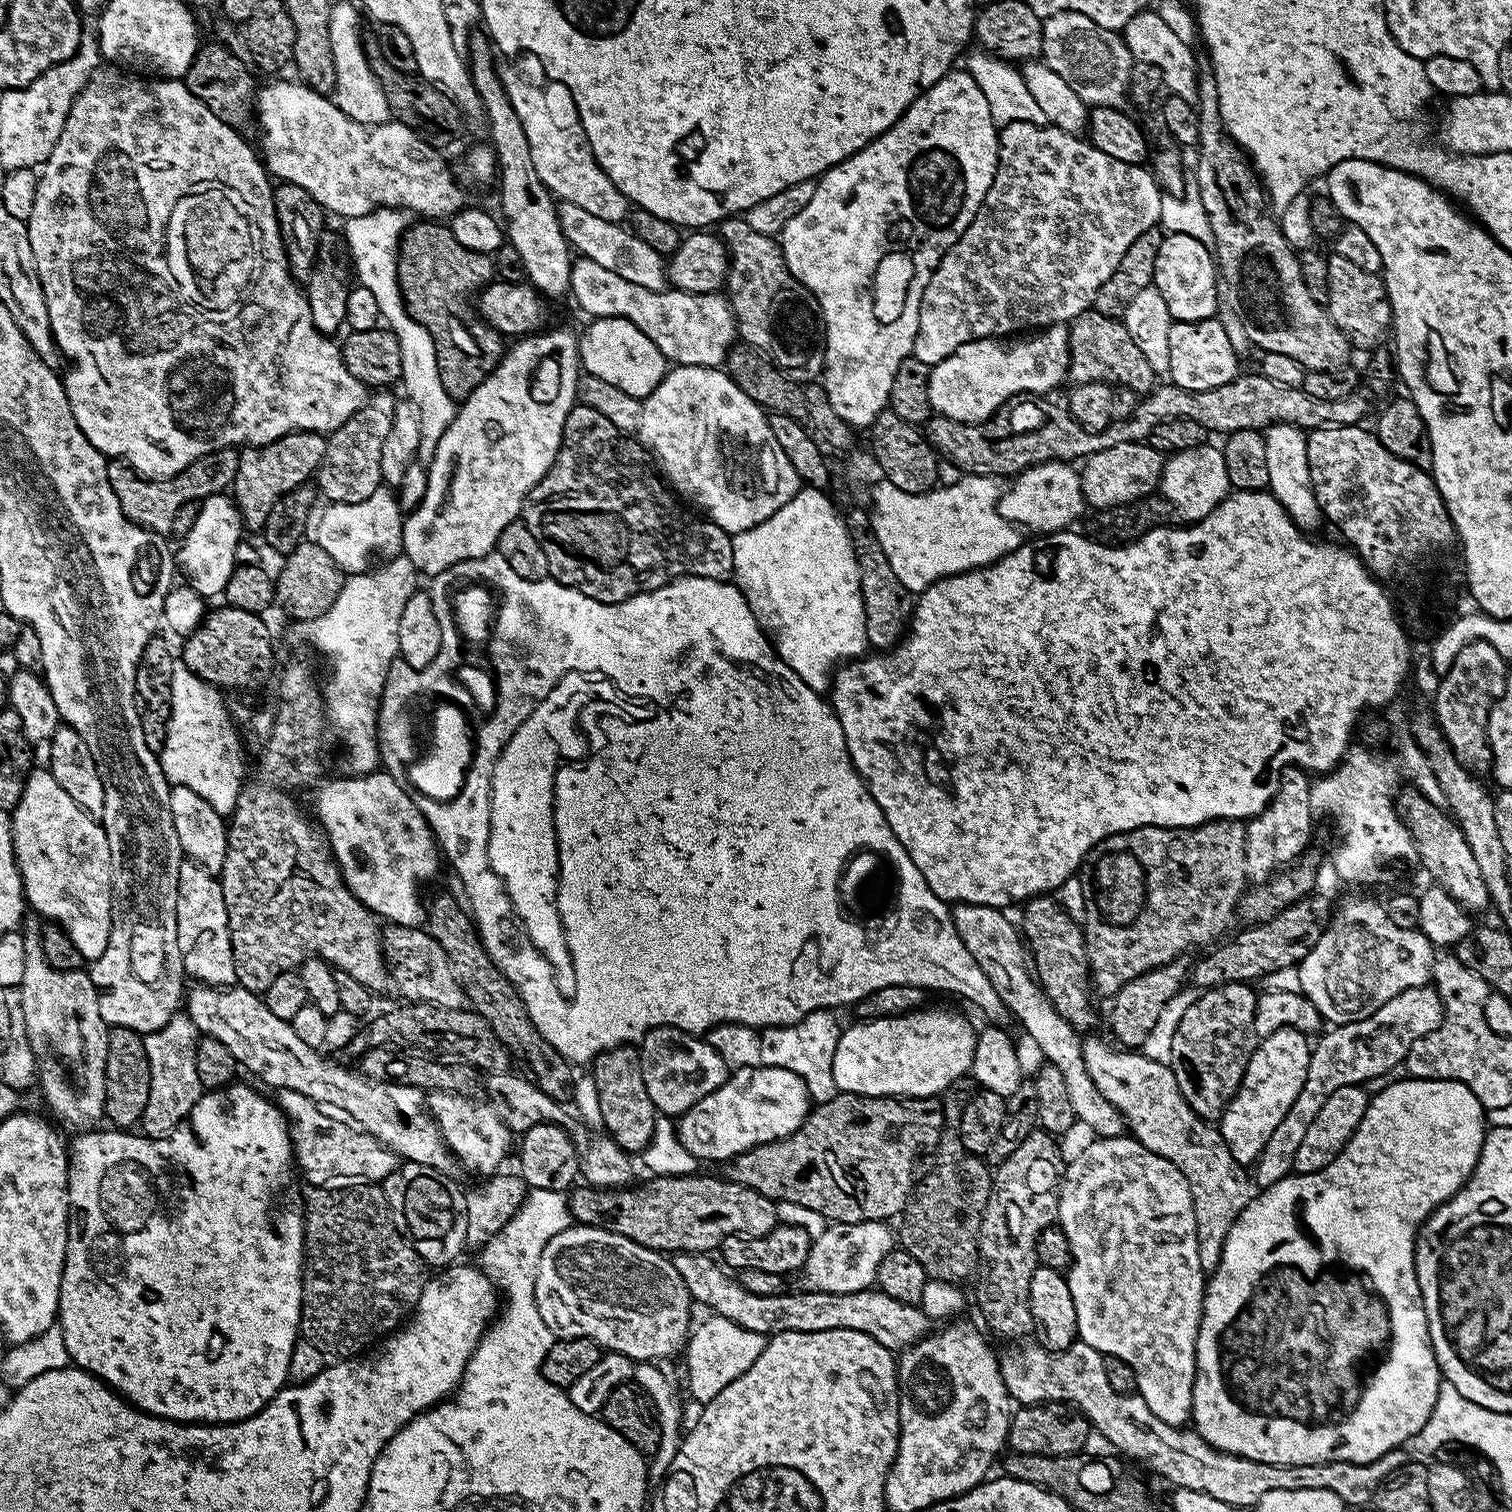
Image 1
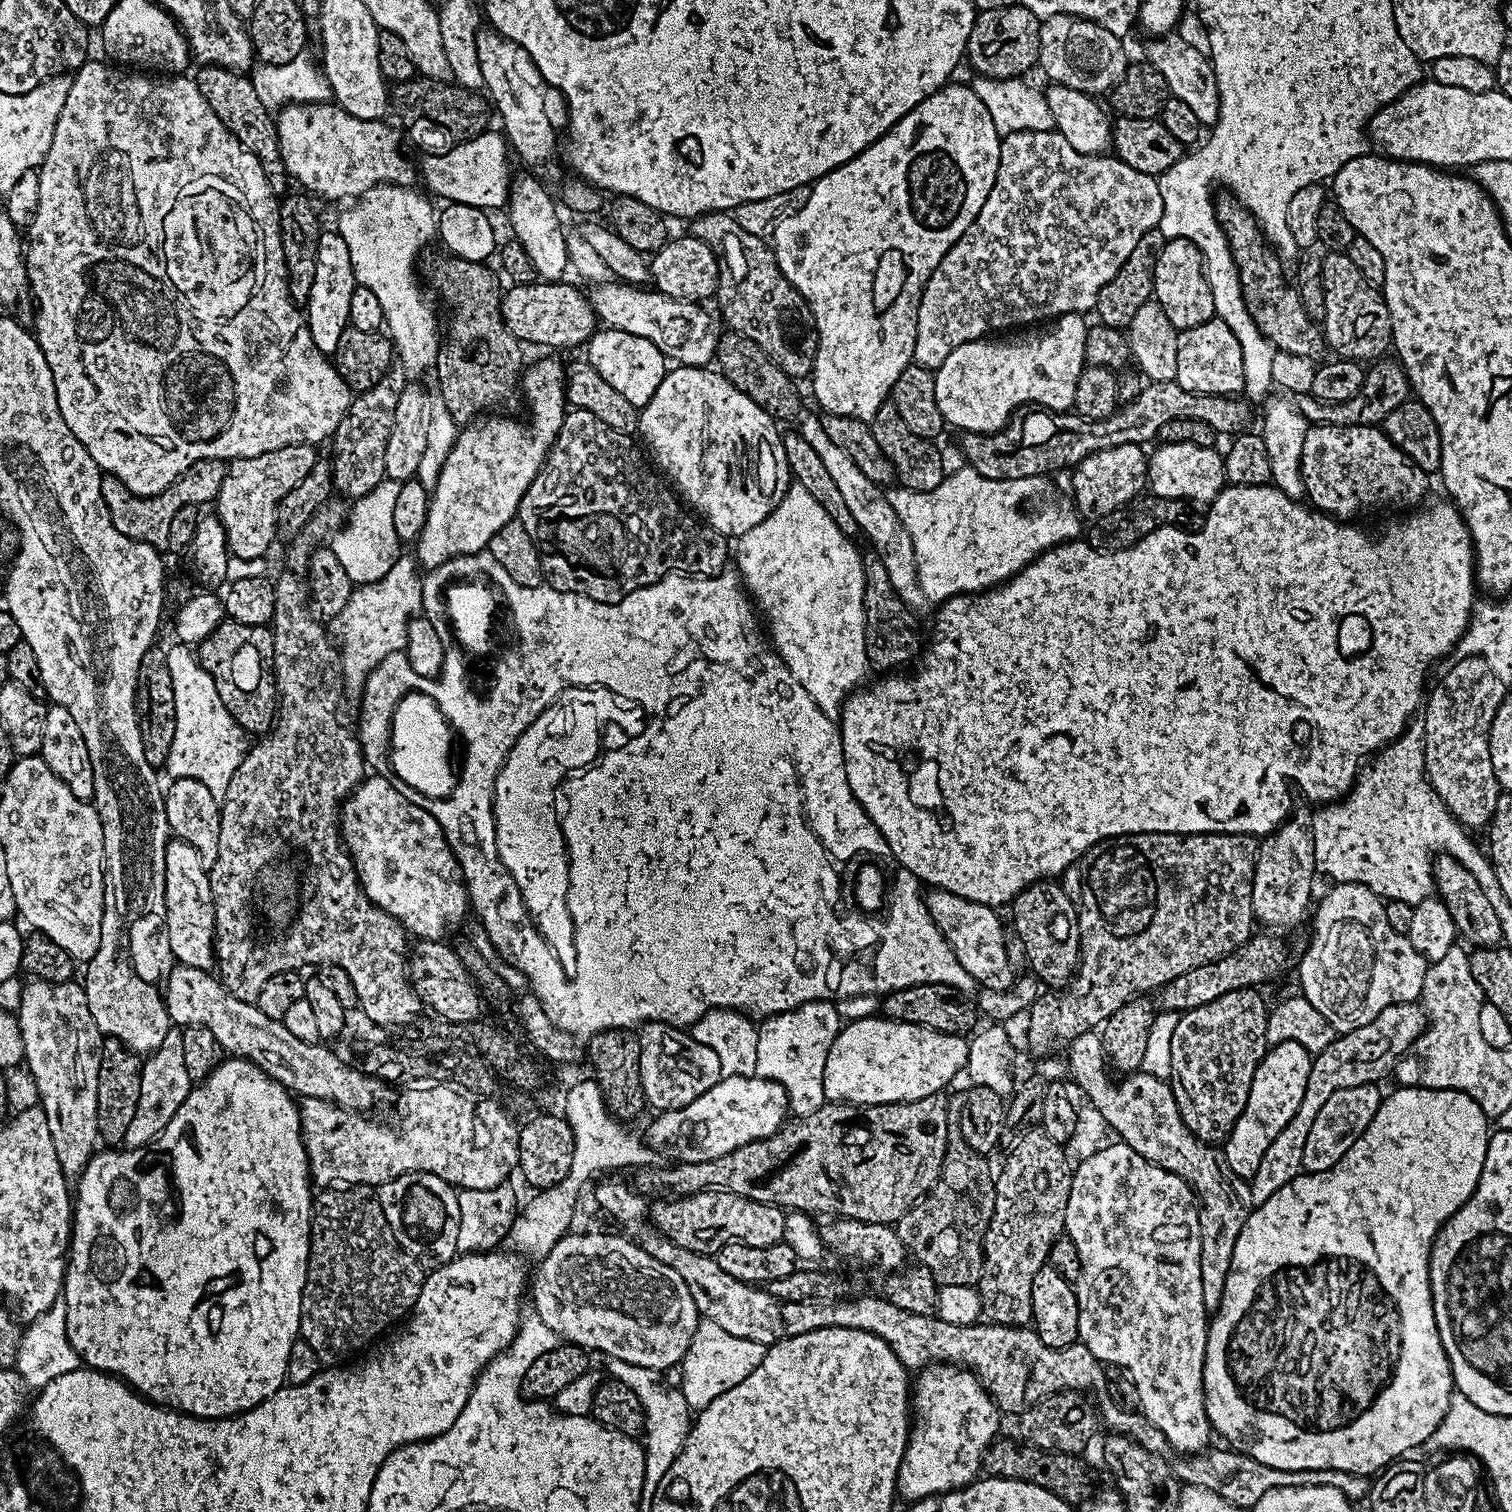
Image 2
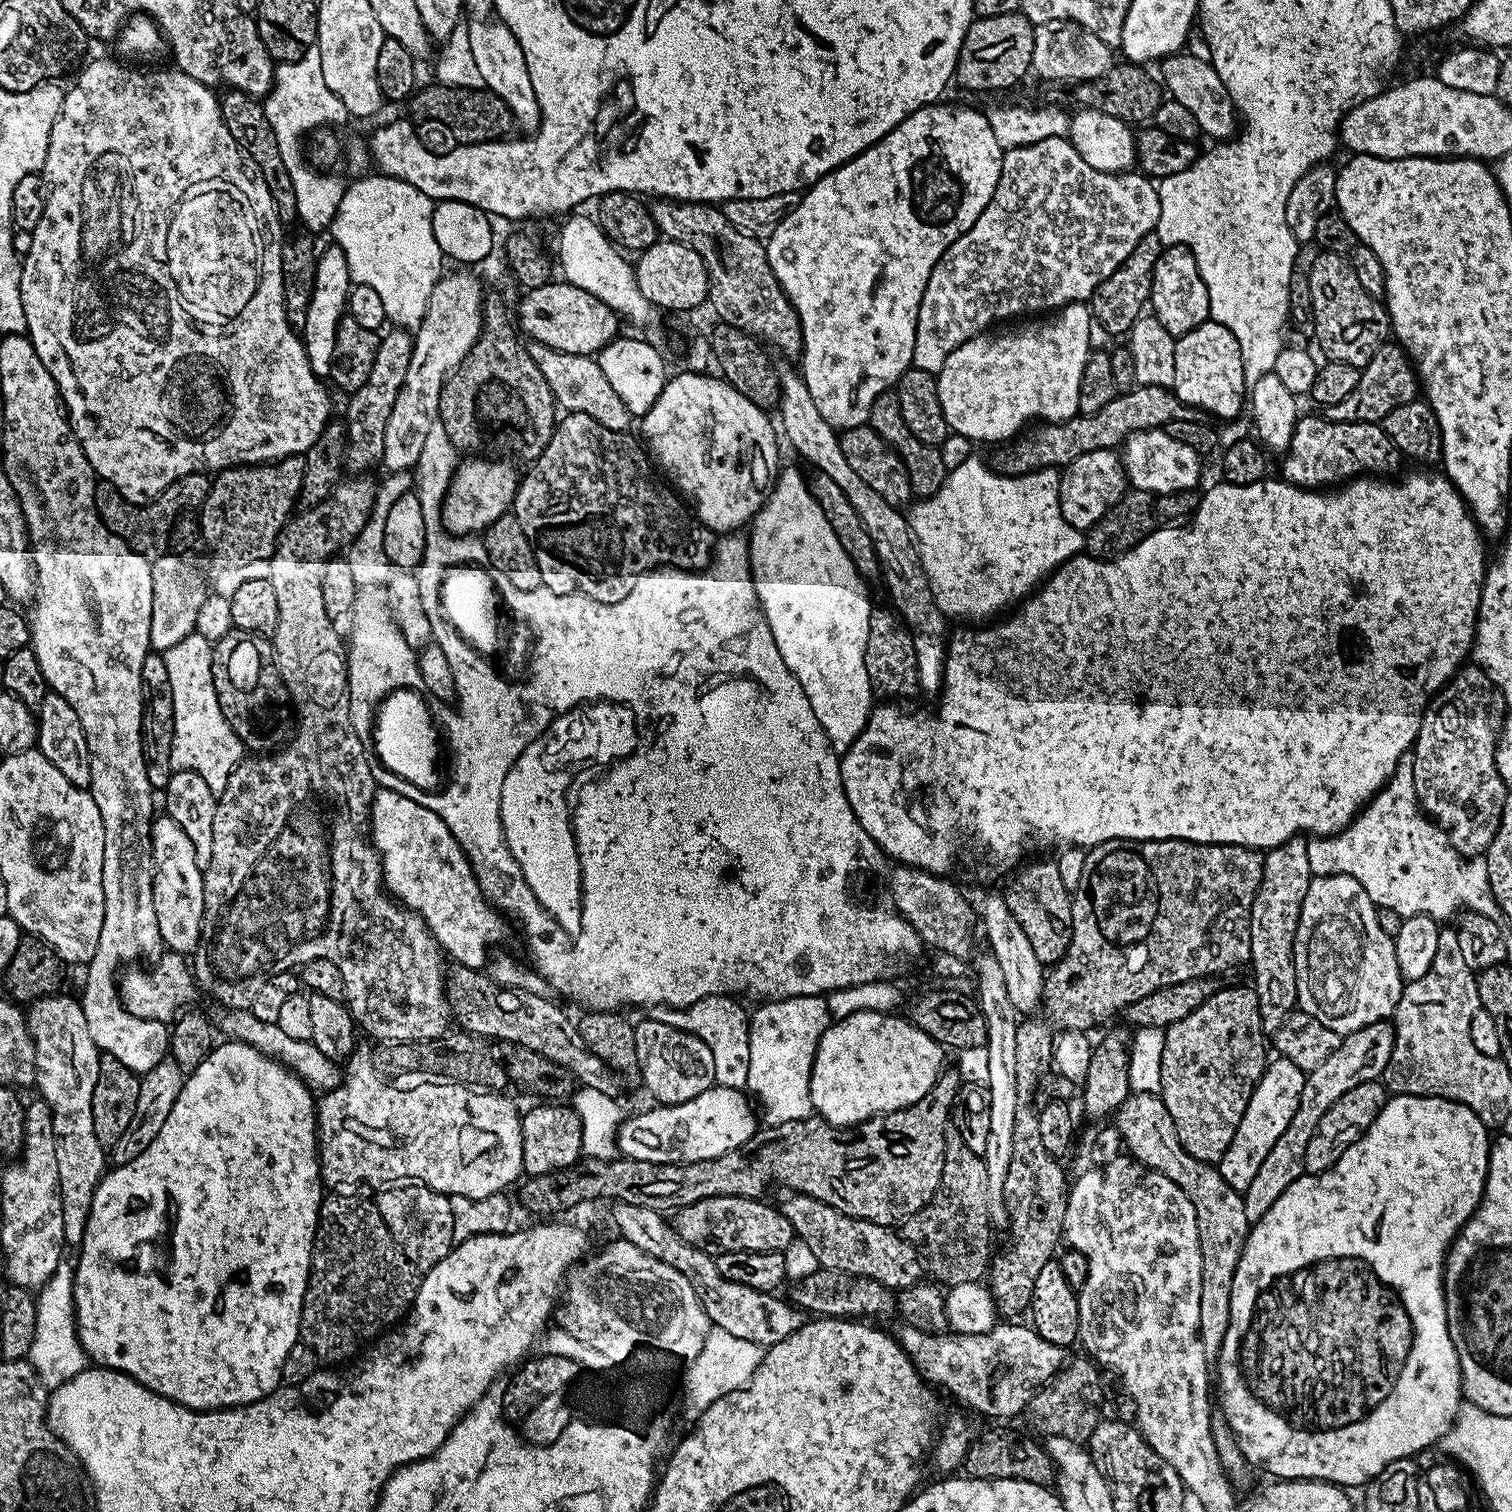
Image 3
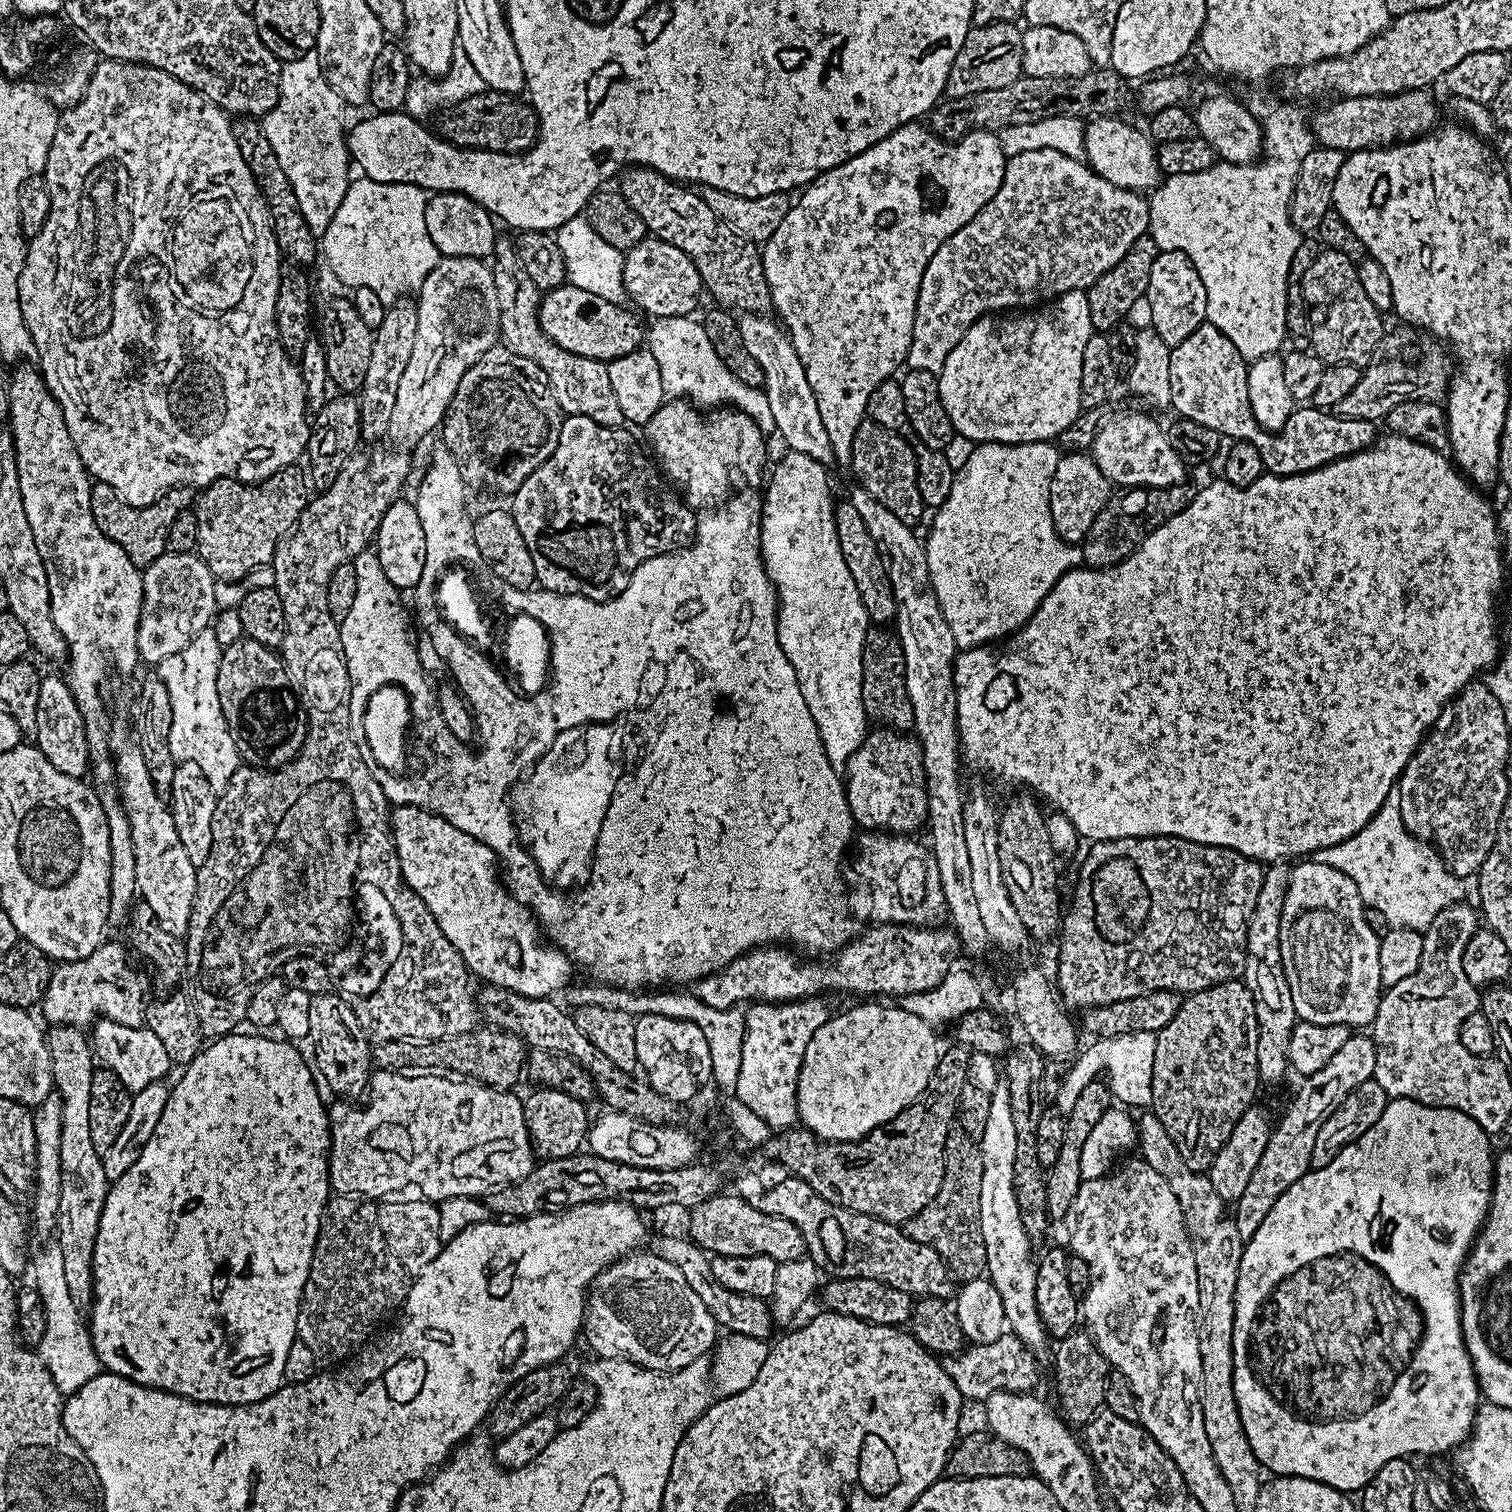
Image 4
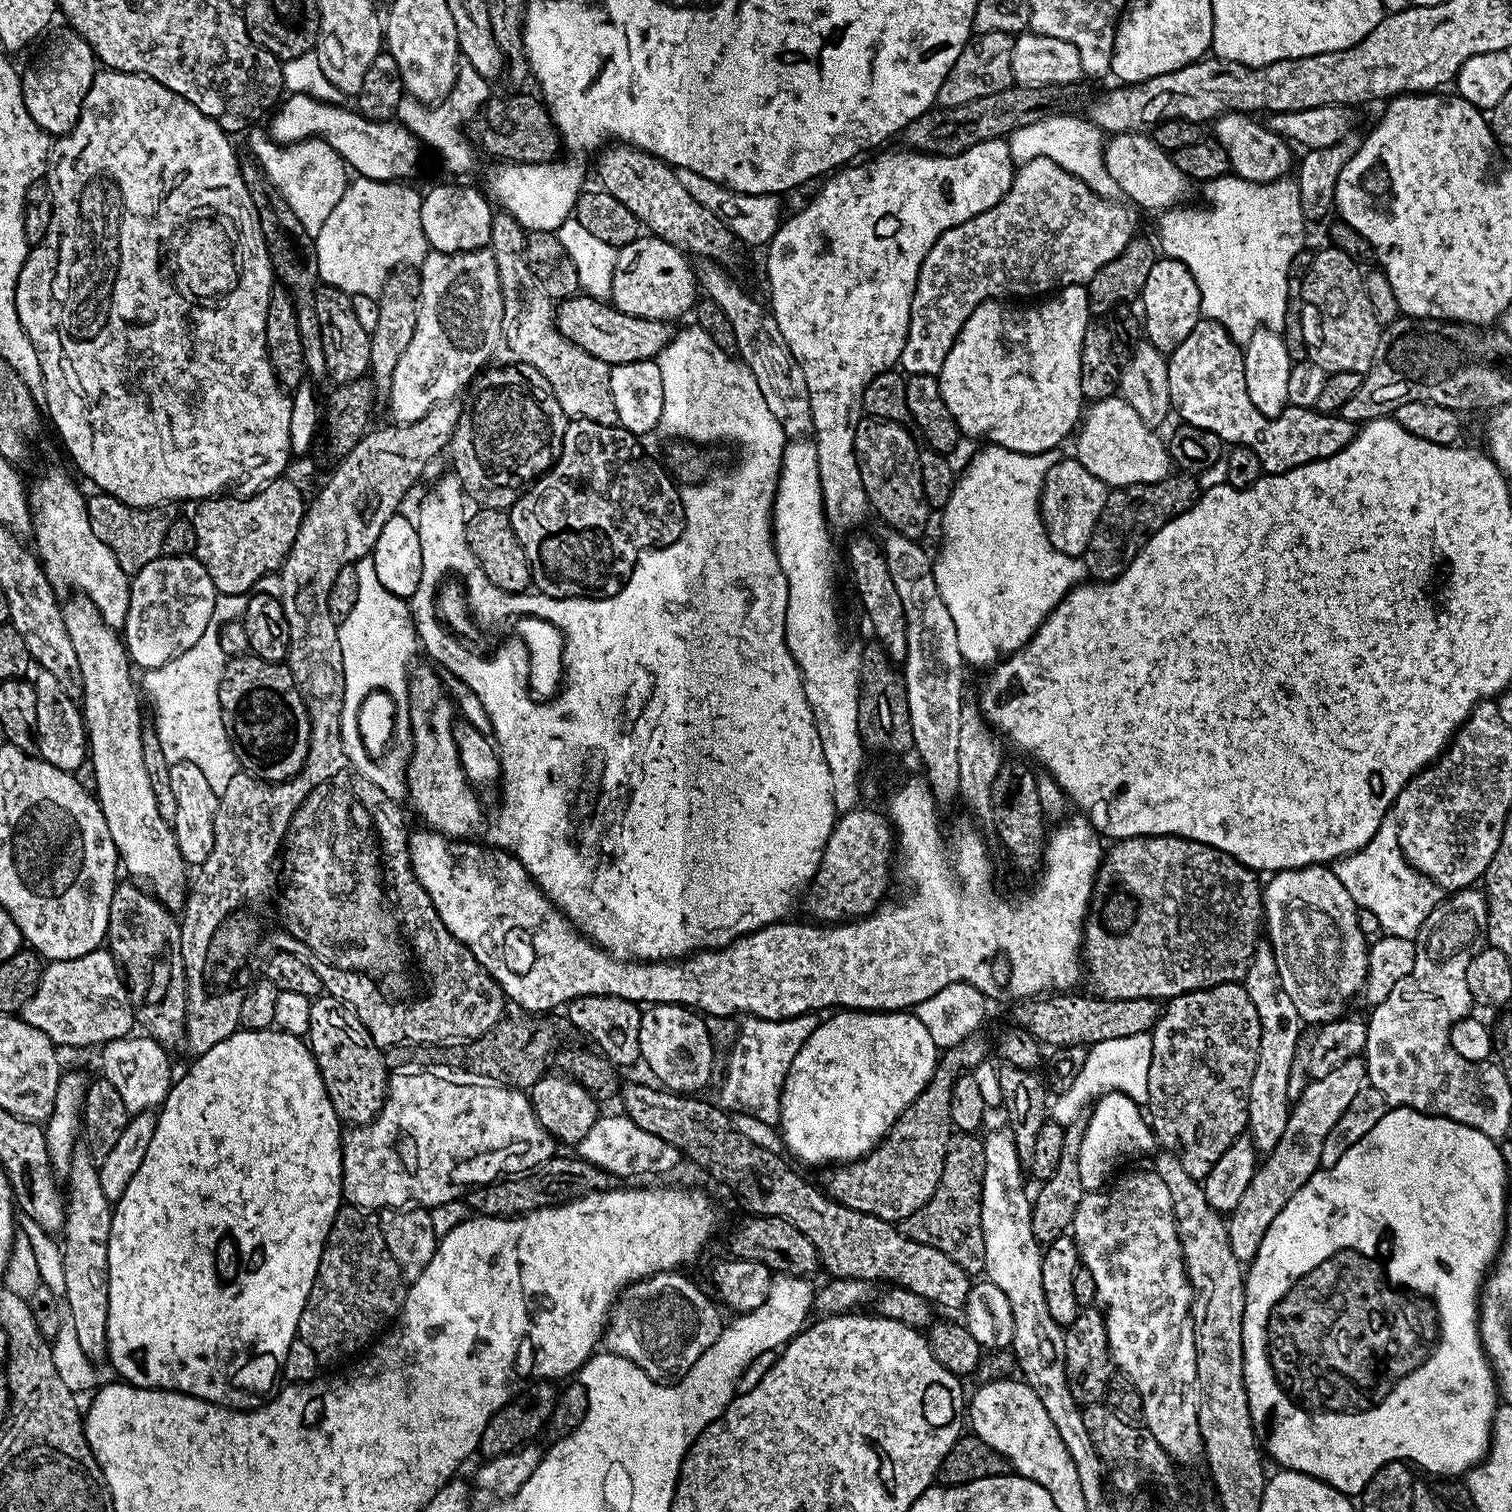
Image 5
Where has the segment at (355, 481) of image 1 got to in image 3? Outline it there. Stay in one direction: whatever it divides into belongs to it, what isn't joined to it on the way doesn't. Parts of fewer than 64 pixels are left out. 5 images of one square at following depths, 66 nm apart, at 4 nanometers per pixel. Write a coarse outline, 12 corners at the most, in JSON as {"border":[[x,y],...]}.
{"border":[[413,333],[380,336],[370,378],[347,397],[344,466],[381,463],[410,370]]}

